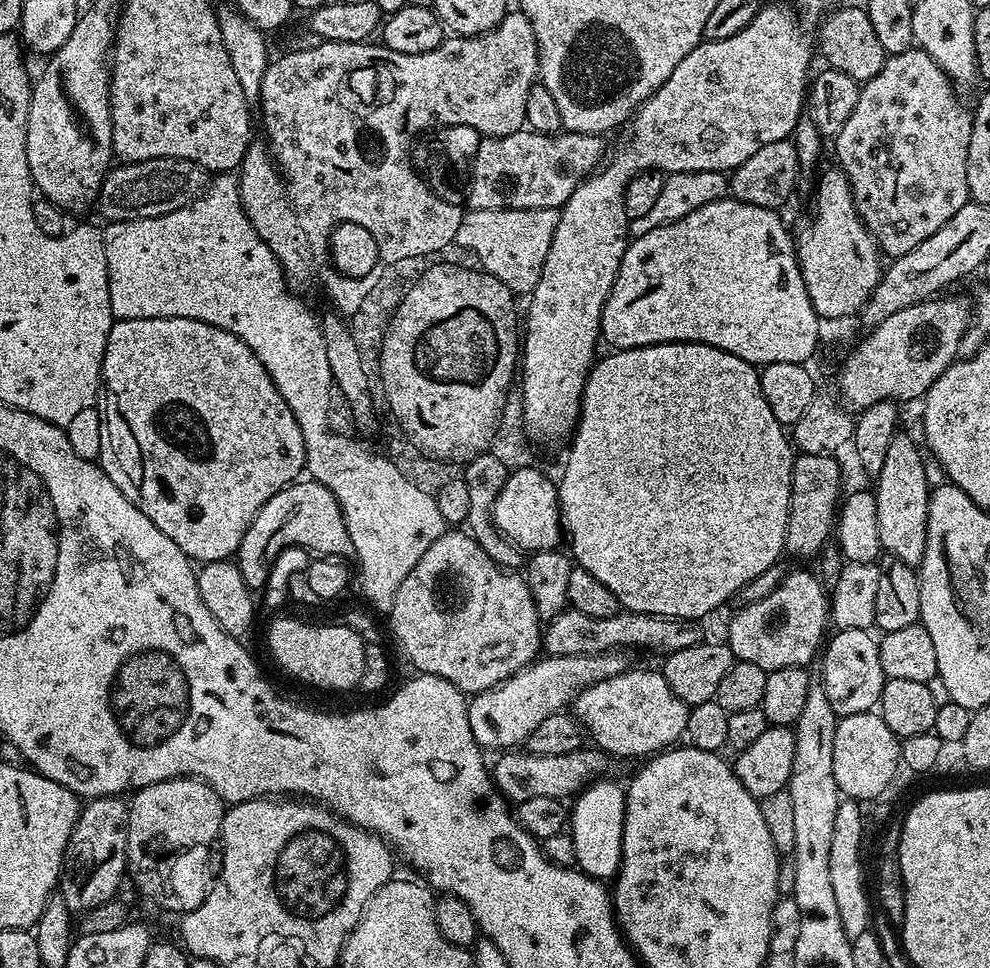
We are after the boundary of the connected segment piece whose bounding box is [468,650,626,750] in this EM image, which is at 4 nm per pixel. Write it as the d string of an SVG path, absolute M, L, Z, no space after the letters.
M619 651L599 652L589 656L549 656L537 658L527 664L521 672L515 672L501 684L496 684L490 690L477 692L471 697L468 705L468 717L470 718L470 730L474 738L480 743L481 749L500 748L496 750L512 750L523 745L541 722L553 716L555 712L567 709L573 703L582 689L594 686L594 682L602 682L606 678L614 678L619 672L625 671L626 663Z

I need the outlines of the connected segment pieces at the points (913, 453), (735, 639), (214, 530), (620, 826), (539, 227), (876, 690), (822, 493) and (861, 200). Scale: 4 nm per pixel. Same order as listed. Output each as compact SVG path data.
M904 430L897 431L890 447L886 449L886 459L882 462L882 470L874 477L874 484L881 549L902 562L919 566L926 550L926 514L930 485L925 457L920 457L919 448Z
M789 571L766 598L758 598L758 602L745 604L739 610L729 622L726 636L736 660L754 662L754 666L762 666L769 673L786 666L808 668L811 660L817 659L826 638L824 627L830 624L830 600L819 575Z
M134 318L133 320L116 320L113 323L110 334L106 338L106 350L104 351L104 361L100 371L102 381L102 450L100 451L99 466L118 486L166 538L175 542L183 552L188 555L193 562L203 562L209 564L215 560L226 560L235 557L240 550L240 543L258 510L274 498L281 490L290 484L295 484L301 479L305 471L306 450L304 449L304 439L300 423L294 418L290 406L278 394L266 366L258 362L254 350L246 346L234 334L222 330L218 326L210 326L201 320L194 318Z
M601 778L588 785L570 804L570 833L577 854L575 867L595 880L608 882L620 871L622 834L626 822L625 785Z
M491 208L465 211L462 226L458 226L455 243L466 250L478 254L483 271L489 272L498 282L506 285L513 294L531 294L534 286L538 286L538 278L542 274L542 262L546 262L546 253L550 250L550 242L554 238L554 230L558 226L559 211L555 208Z
M836 630L833 633L823 645L822 659L819 661L818 679L826 690L826 698L830 698L830 706L834 706L836 715L840 718L871 712L879 705L886 679L882 670L882 658L878 658L880 645L877 637L872 637L873 633L868 630Z
M800 454L792 462L792 489L790 490L790 514L786 522L785 553L792 556L819 557L826 545L833 539L838 515L838 505L842 500L840 492L840 464L835 455Z
M918 46L907 48L902 54L888 56L882 70L878 70L878 74L874 78L863 81L858 94L858 106L854 106L850 118L846 118L846 126L842 126L842 130L834 137L837 160L835 163L840 171L846 174L846 178L850 182L856 212L860 215L860 220L867 226L868 232L876 239L876 247L889 259L893 260L901 257L902 254L910 254L910 250L914 250L914 246L926 242L926 238L930 238L930 234L942 230L942 226L946 226L946 222L950 222L950 218L954 218L954 214L958 214L958 210L962 210L962 206L966 206L970 202L966 182L966 158L970 154L972 112L964 109L964 104L956 97L955 91L957 92L957 89L951 78L944 73L942 66L938 66L938 62L934 62L934 58L930 58L930 54L926 54Z

